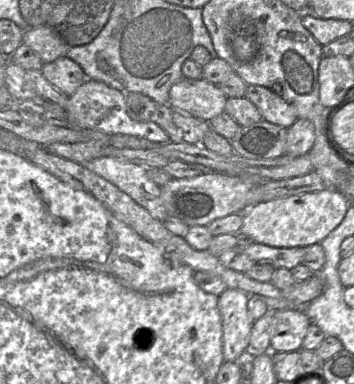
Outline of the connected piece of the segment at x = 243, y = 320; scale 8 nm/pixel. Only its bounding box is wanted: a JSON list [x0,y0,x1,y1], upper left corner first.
[218,288,254,361]

